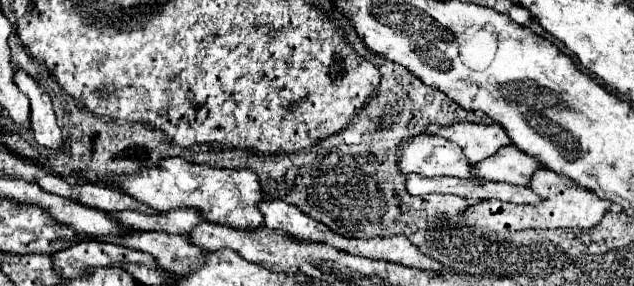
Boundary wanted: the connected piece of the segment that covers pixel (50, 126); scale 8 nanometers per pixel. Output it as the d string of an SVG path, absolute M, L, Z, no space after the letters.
M16 71L16 85L22 93L28 95L30 99L30 109L32 109L32 129L34 129L34 139L38 145L46 149L58 151L62 147L62 131L56 125L52 101L38 83L28 77L24 71Z

